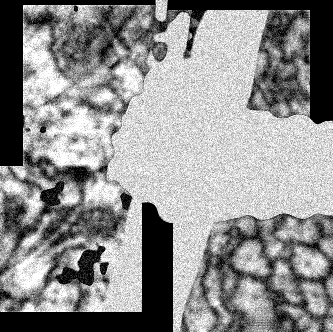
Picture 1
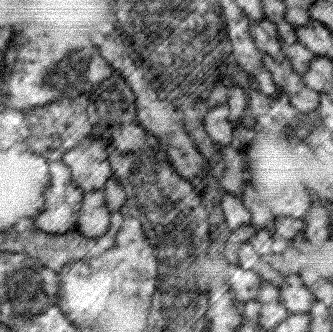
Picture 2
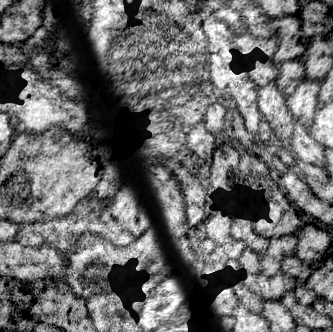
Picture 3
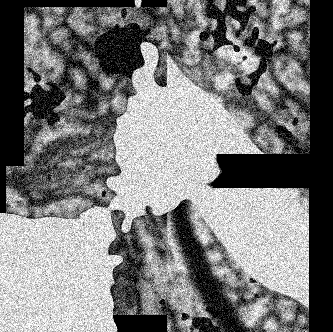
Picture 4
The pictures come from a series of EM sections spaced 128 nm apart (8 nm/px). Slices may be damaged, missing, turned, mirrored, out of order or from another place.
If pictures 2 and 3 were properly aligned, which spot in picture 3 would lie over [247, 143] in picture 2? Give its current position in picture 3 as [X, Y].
[224, 152]

